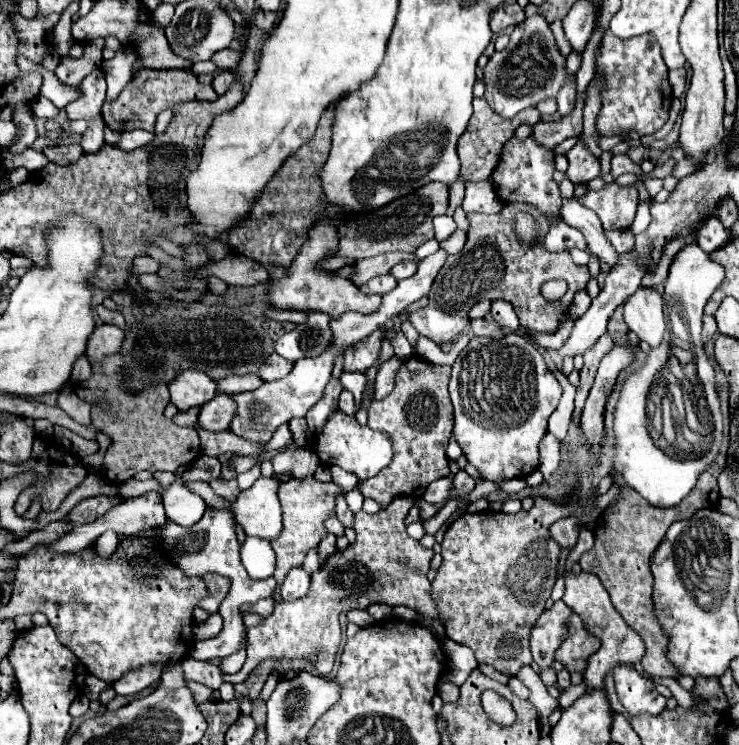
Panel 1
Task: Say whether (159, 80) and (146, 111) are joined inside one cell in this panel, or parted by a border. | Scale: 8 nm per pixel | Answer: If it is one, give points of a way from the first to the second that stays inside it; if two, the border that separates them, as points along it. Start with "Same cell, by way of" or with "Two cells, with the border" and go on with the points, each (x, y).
Same cell, by way of (160, 98)

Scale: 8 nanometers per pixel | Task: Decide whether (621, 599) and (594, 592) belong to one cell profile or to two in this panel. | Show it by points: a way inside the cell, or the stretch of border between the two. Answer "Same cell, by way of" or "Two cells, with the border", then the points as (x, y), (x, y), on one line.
Two cells, with the border (582, 571), (593, 573), (600, 578), (602, 585), (610, 594), (612, 605), (620, 613), (626, 625), (640, 635), (645, 643), (645, 649)

